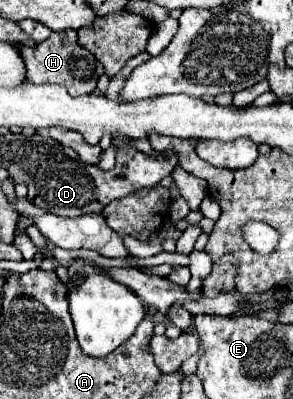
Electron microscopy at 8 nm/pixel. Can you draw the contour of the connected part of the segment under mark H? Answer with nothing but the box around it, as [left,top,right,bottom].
[17,31,97,95]

